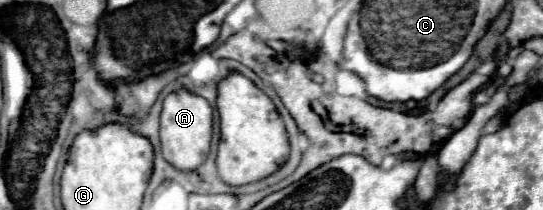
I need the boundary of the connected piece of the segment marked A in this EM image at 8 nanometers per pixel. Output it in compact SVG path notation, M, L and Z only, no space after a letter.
M185 89L165 97L161 111L161 151L167 163L177 167L179 171L195 171L197 167L201 167L201 163L205 163L209 155L211 135L213 109L203 97L191 95Z

